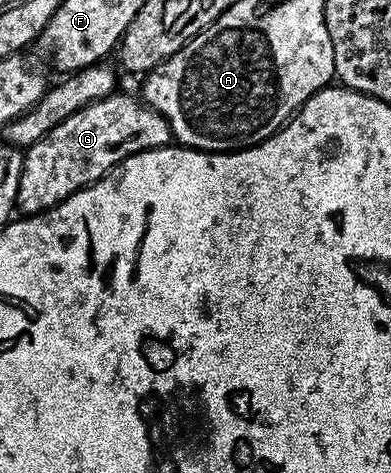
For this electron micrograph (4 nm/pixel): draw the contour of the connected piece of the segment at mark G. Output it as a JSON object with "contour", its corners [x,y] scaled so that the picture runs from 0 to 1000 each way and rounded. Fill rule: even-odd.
{"contour":[[[289,197],[220,222],[61,319],[41,433],[64,457],[146,438],[169,416],[248,387],[322,332],[394,311],[427,311],[442,300],[435,264],[391,226],[350,203],[348,211],[338,201],[307,199]]]}

